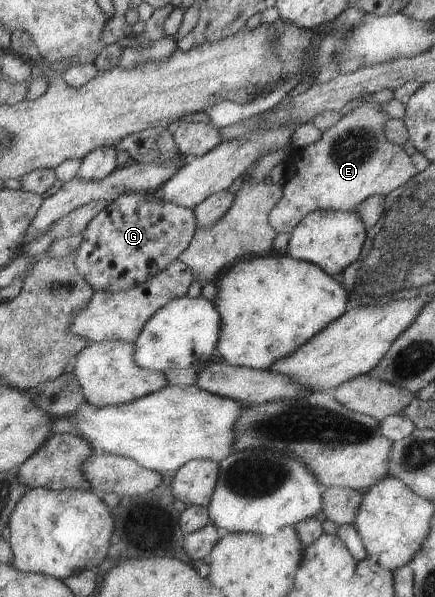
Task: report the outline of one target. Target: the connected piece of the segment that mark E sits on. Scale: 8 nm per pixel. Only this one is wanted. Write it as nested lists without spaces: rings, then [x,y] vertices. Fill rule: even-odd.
[[[364,102],[361,106],[354,108],[351,112],[341,117],[334,126],[321,133],[317,142],[303,148],[289,148],[285,154],[285,183],[284,193],[281,200],[271,209],[268,216],[269,224],[278,232],[293,232],[293,229],[314,210],[340,210],[356,211],[358,206],[370,196],[387,196],[393,193],[399,186],[417,174],[412,157],[408,156],[403,146],[391,142],[384,131],[384,125],[389,122],[389,115],[382,109],[381,105],[386,102]]]

